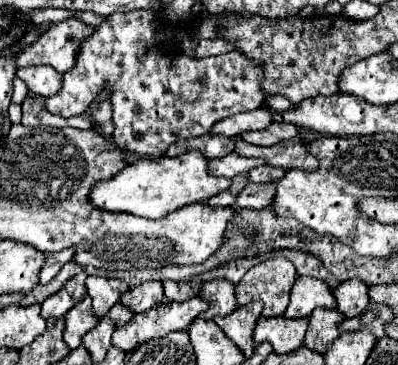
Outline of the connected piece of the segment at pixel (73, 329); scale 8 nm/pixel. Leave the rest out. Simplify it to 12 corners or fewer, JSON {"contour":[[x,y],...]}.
{"contour":[[86,295],[66,315],[64,341],[80,347],[82,335],[96,327],[98,319]]}

